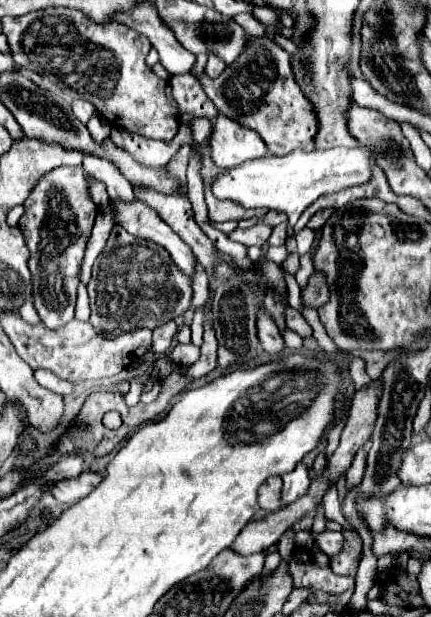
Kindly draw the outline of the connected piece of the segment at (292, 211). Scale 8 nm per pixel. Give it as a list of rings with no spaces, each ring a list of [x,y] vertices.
[[[335,147],[327,151],[291,151],[289,155],[265,155],[259,159],[245,161],[233,169],[219,173],[211,183],[211,193],[217,199],[229,199],[239,203],[245,209],[263,207],[287,213],[287,236],[294,235],[295,221],[317,197],[335,193],[353,185],[361,185],[371,179],[369,161],[373,161],[373,153],[367,147]]]

